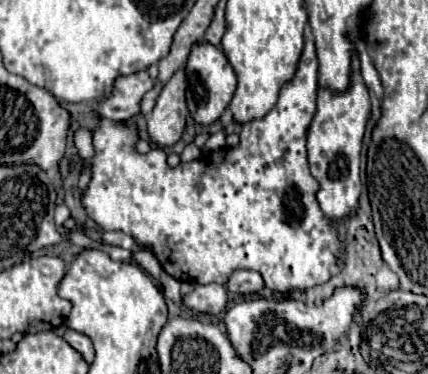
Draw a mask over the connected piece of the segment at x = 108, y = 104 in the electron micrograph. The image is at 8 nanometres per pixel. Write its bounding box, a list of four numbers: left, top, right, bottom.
[97,70,153,122]

